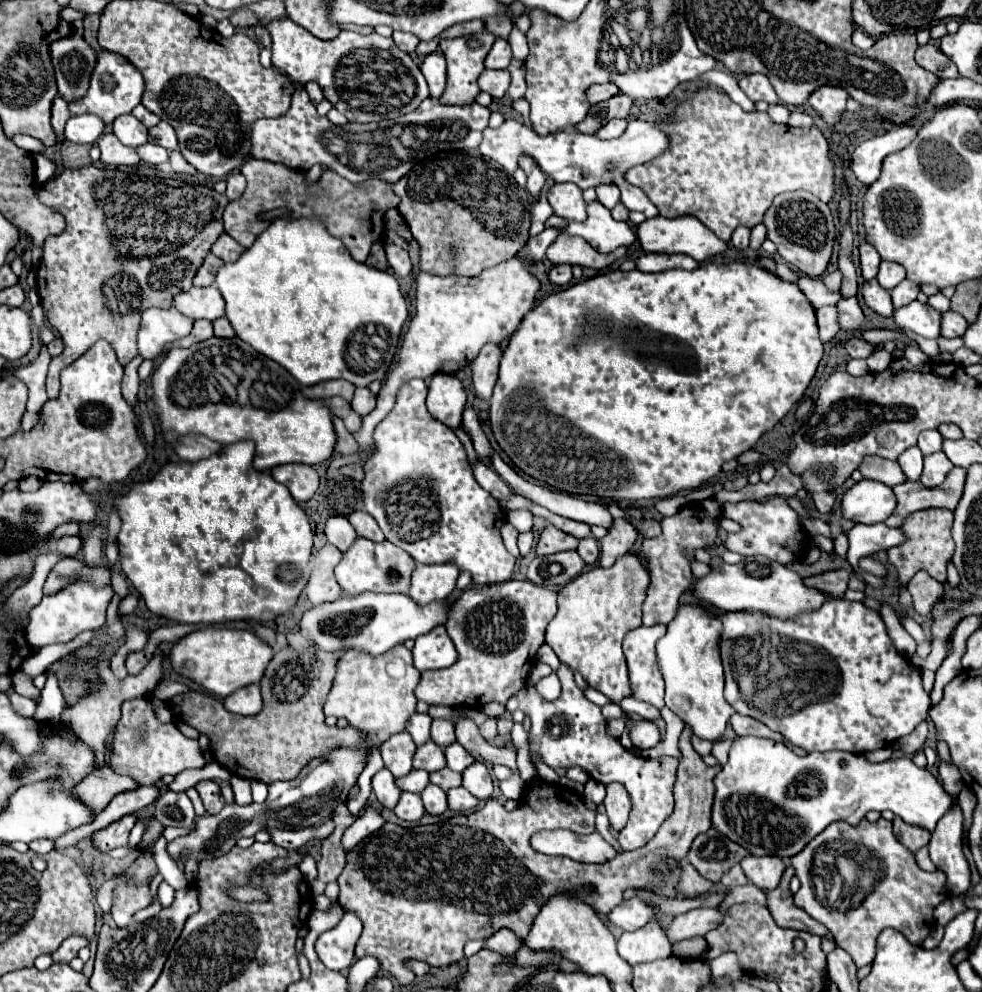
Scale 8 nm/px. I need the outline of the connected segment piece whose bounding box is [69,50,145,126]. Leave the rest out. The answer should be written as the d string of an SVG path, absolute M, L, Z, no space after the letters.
M103 50L103 52L99 52L97 66L91 76L91 86L89 86L87 96L79 102L71 102L69 110L71 110L71 114L85 114L85 112L97 114L107 122L107 126L111 126L111 122L117 116L129 114L141 102L143 90L145 90L143 76L123 56L117 56L117 54Z

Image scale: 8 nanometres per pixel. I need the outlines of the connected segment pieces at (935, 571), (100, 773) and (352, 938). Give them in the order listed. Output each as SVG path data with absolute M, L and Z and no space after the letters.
M943 508L919 510L905 520L903 532L909 536L909 540L887 552L889 562L897 568L899 586L905 586L907 580L911 580L915 576L915 572L919 572L919 570L925 570L929 576L933 576L941 584L947 582L945 568L947 568L947 562L951 560L953 550L955 550L955 544L953 544L953 538L951 538L951 526L953 526L953 512L943 510Z
M99 766L91 776L87 776L79 786L75 786L73 796L87 804L89 810L95 810L95 816L107 808L107 804L121 792L137 790L139 784L133 778L119 776L107 766Z
M343 908L343 916L339 924L331 930L325 930L315 944L315 950L319 954L319 960L329 970L345 970L353 962L355 954L355 942L362 932L362 922L359 916L351 910Z

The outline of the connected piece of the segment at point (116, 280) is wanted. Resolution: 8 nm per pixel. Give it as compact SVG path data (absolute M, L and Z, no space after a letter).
M85 166L79 170L63 170L61 174L49 178L45 184L39 186L39 200L47 206L53 206L55 210L59 210L65 220L67 220L67 228L59 234L59 236L49 236L43 244L43 260L37 272L37 294L41 298L41 304L45 308L45 316L51 324L51 328L63 338L65 342L65 350L61 356L51 360L49 366L49 374L47 374L47 394L49 398L57 398L59 394L59 374L65 366L69 366L71 362L75 362L83 352L87 352L97 340L107 340L111 344L111 348L117 352L119 362L125 366L125 362L131 362L131 358L137 356L137 332L139 332L139 322L141 322L141 312L145 308L157 306L157 308L171 308L173 304L173 296L179 292L185 292L193 286L193 276L197 272L197 268L201 266L203 258L209 254L213 242L223 234L223 210L227 206L227 196L215 192L209 186L203 184L187 184L181 180L171 180L171 178L147 178L147 176L139 176L139 174L127 174L127 172L119 172L119 170L101 170L95 166Z

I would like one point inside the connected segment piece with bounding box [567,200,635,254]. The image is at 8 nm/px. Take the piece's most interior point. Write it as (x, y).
(603, 233)

